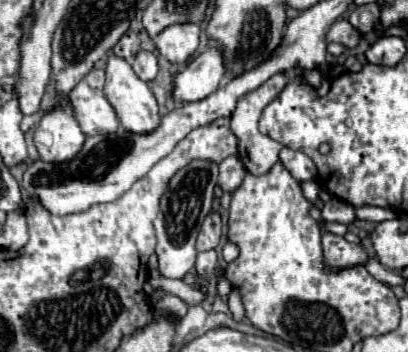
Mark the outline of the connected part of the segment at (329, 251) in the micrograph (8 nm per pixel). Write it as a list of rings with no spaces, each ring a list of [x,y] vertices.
[[[322,232],[322,250],[324,262],[330,270],[364,264],[368,258],[364,250],[358,250],[358,244],[342,244],[342,240],[326,240],[326,232]]]

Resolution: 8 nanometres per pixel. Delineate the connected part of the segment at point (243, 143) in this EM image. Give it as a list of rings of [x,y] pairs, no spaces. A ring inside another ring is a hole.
[[[274,74],[270,80],[266,80],[256,92],[250,92],[248,96],[244,96],[244,100],[240,100],[240,104],[236,106],[236,110],[232,112],[232,122],[230,128],[234,132],[234,136],[238,138],[238,154],[240,160],[244,162],[246,170],[252,174],[264,174],[268,172],[276,162],[278,162],[278,152],[282,150],[282,144],[272,140],[270,136],[264,136],[258,132],[258,120],[262,110],[282,92],[282,88],[288,84],[288,78],[284,74]]]

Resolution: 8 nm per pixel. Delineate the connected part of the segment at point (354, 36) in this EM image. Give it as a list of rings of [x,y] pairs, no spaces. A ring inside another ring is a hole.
[[[336,20],[326,36],[328,42],[338,42],[342,44],[344,48],[356,48],[362,40],[362,34],[348,22],[348,20]]]

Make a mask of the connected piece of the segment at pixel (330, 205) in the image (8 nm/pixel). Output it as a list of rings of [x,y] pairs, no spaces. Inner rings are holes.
[[[330,198],[324,208],[322,208],[322,218],[326,222],[338,222],[338,224],[350,224],[356,220],[356,212],[354,208],[344,202],[344,200],[336,200],[336,198]]]

